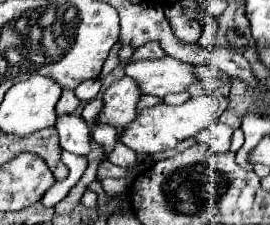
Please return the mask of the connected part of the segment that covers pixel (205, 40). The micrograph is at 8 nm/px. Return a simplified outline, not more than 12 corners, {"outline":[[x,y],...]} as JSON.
{"outline":[[215,20],[203,26],[199,46],[211,46],[215,40]]}

